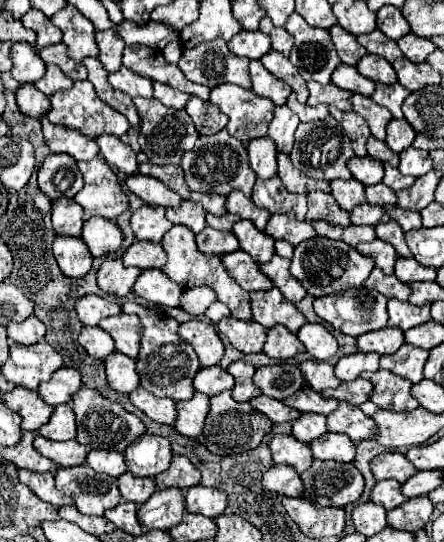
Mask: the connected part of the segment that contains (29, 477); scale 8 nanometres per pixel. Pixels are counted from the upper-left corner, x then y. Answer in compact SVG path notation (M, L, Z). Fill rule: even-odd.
M20 469L20 481L28 485L40 499L52 503L54 507L72 505L72 497L66 497L54 487L54 475L52 473L34 473L28 469Z

